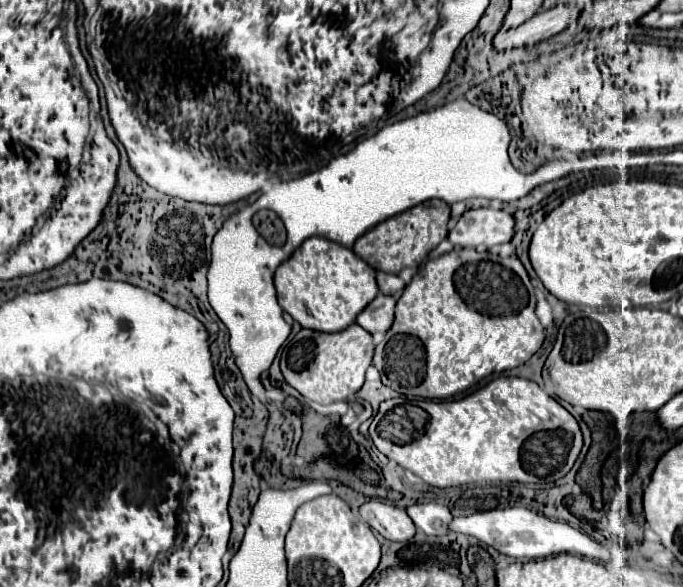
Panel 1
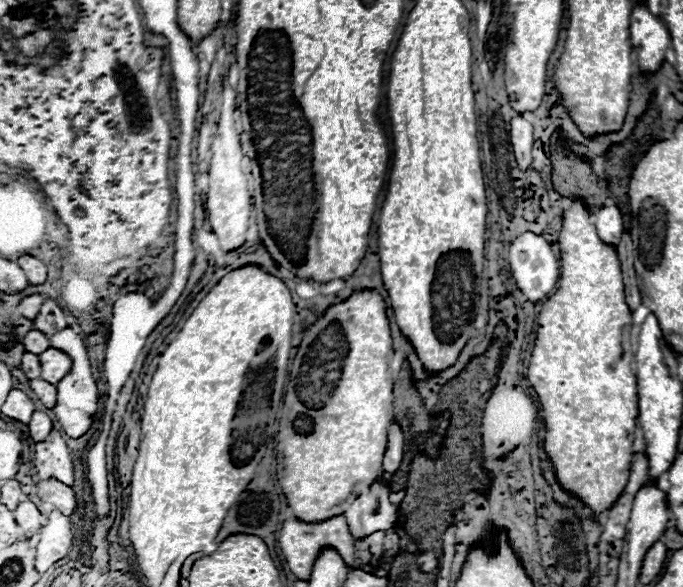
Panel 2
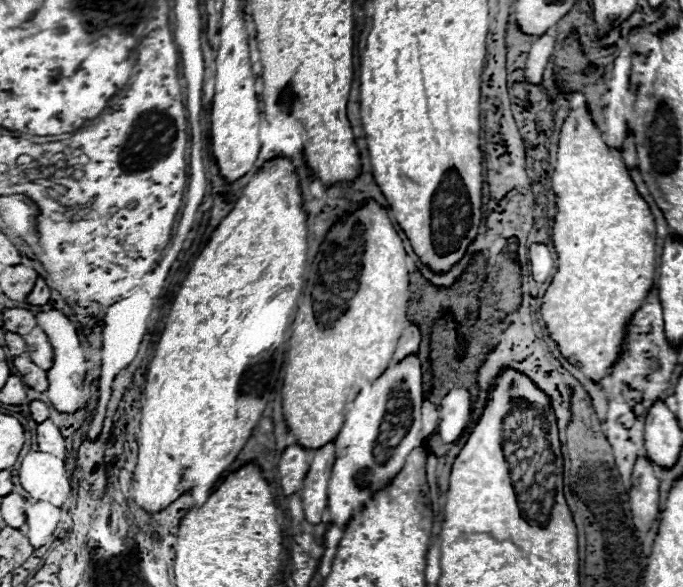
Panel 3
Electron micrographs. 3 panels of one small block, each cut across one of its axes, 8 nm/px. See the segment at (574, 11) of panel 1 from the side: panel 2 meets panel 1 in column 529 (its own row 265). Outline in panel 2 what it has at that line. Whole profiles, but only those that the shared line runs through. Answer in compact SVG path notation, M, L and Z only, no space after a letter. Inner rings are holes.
M20 256L20 258L18 258L18 264L22 266L22 270L26 270L26 276L30 278L32 284L44 284L44 282L46 282L48 272L46 272L46 266L44 266L38 258Z

